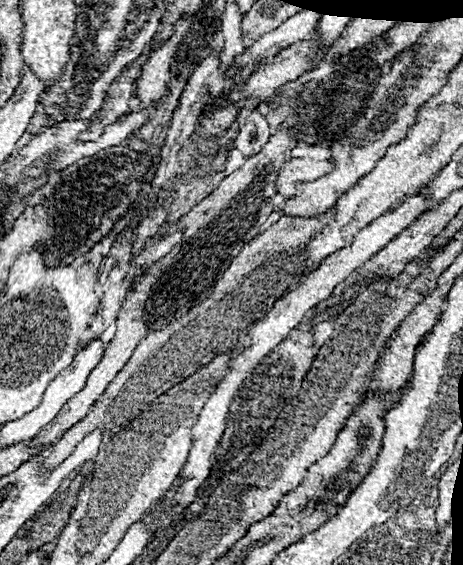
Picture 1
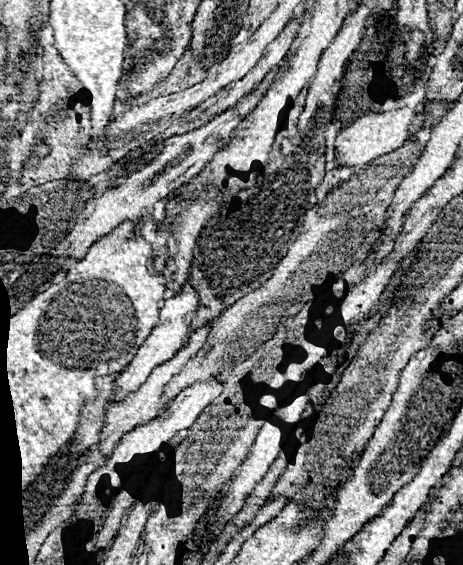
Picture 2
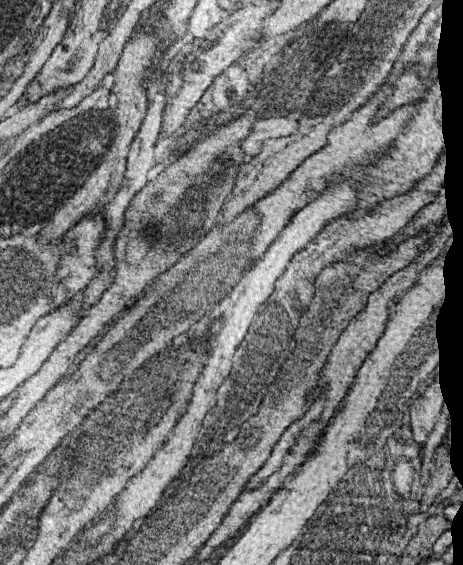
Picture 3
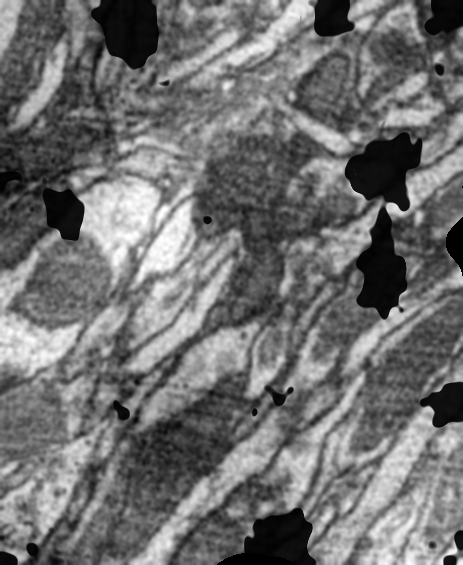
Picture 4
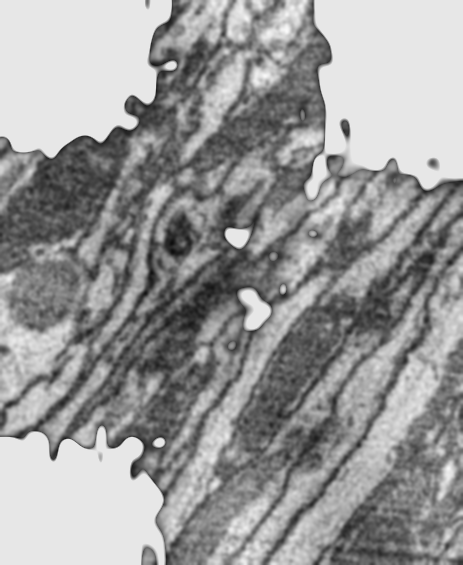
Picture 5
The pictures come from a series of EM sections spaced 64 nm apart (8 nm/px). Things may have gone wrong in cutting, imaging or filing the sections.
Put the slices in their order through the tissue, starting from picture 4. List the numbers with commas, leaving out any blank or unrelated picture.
4, 2, 1, 3, 5

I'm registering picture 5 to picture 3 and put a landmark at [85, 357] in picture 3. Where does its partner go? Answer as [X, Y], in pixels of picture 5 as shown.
[125, 366]

